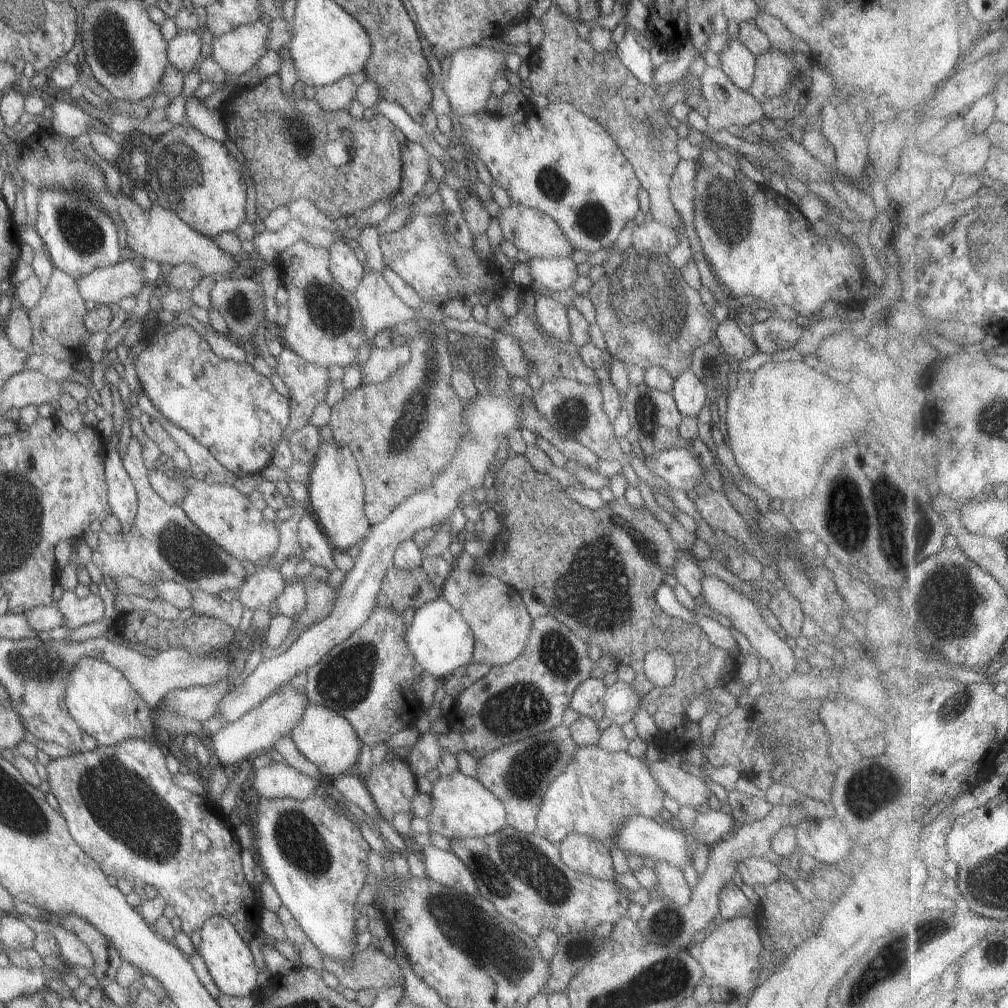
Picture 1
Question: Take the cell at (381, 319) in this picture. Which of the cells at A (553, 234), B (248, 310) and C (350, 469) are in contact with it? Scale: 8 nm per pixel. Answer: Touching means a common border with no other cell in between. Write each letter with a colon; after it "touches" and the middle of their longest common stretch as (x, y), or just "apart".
A: apart
B: apart
C: apart

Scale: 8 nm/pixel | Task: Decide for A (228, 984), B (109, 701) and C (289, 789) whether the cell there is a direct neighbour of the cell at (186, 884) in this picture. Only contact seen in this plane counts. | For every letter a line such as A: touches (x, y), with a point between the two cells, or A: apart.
A: touches (228, 923)
B: touches (125, 738)
C: apart

